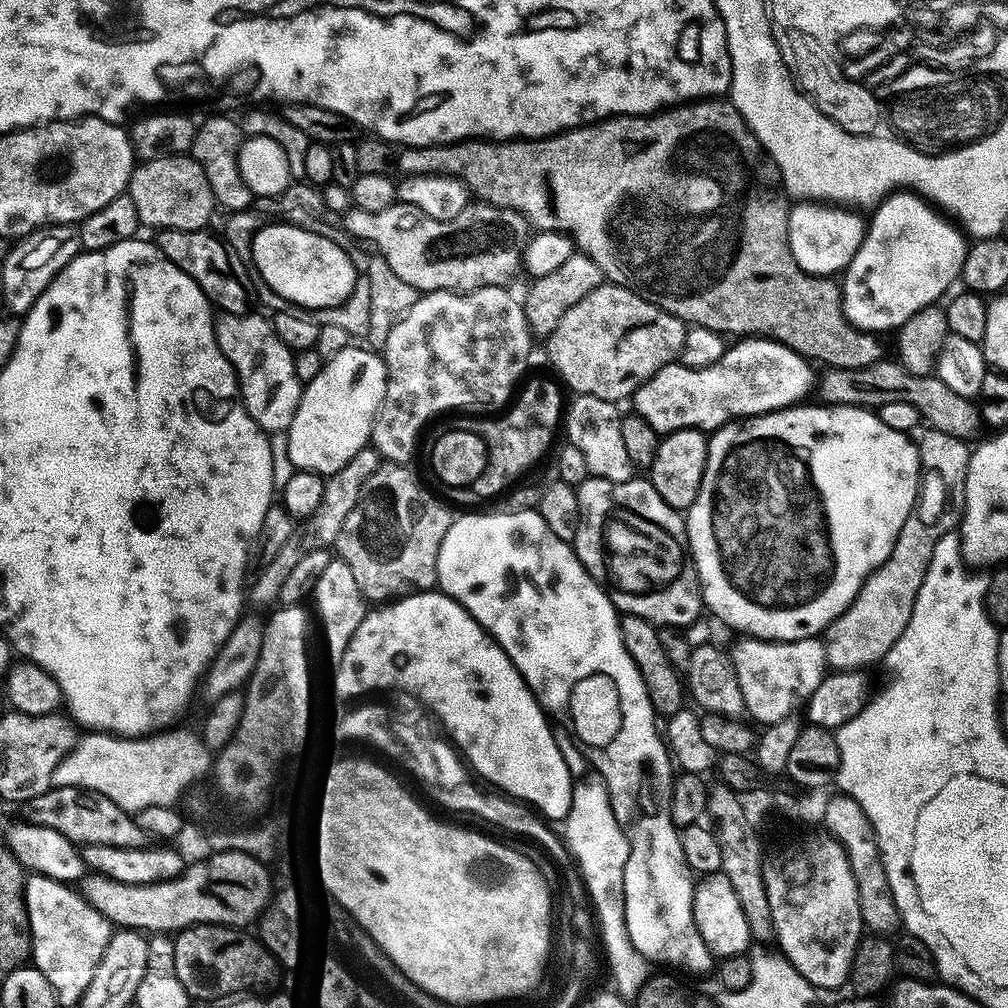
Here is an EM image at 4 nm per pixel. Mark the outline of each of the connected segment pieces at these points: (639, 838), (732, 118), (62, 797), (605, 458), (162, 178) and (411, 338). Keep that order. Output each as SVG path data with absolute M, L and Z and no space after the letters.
M472 510L467 514L469 516L457 515L452 521L450 530L446 530L446 538L442 538L442 546L438 550L438 566L436 567L436 583L439 591L452 600L457 600L460 607L465 608L475 618L476 623L481 624L488 632L488 635L493 636L500 643L502 650L506 650L506 654L514 662L517 672L522 674L522 678L536 695L536 700L540 703L541 709L549 717L555 718L557 716L560 722L567 725L572 735L586 749L589 765L605 780L609 796L612 799L614 816L620 823L631 848L629 860L624 868L624 910L629 935L634 946L647 960L655 965L657 965L656 963L669 964L672 968L685 968L688 972L708 972L711 968L713 971L714 957L711 950L706 946L706 942L702 942L702 934L698 934L698 926L694 922L694 914L692 913L694 873L688 867L686 854L682 854L682 842L680 841L678 827L671 820L672 784L674 779L672 768L674 769L674 764L670 759L669 745L666 743L661 729L656 729L658 717L656 711L652 708L650 698L646 694L642 674L638 674L638 666L634 666L634 658L630 658L630 654L622 642L620 616L616 607L610 602L610 598L604 593L604 589L601 588L598 581L582 566L582 562L576 556L575 547L569 541L558 538L558 534L554 534L554 530L550 530L550 526L546 526L546 522L542 522L539 511L515 512L514 514L498 514L497 512L482 514Z
M705 98L703 100L666 108L646 116L610 116L606 120L597 120L595 124L584 124L580 128L569 128L567 132L560 132L556 136L546 136L542 140L490 140L487 138L465 140L461 138L457 140L455 144L431 144L430 146L422 146L421 148L404 146L399 149L398 155L395 157L395 167L399 169L404 176L453 176L468 188L469 193L471 193L477 201L485 204L492 204L495 208L509 208L510 210L514 210L519 216L523 216L533 229L541 232L567 234L571 237L573 245L575 245L579 251L583 252L585 256L588 256L594 262L594 266L598 266L598 270L602 270L605 281L617 284L623 288L629 288L631 292L639 292L641 296L646 298L646 302L650 302L654 306L658 306L662 310L674 314L679 320L683 320L685 325L705 328L706 330L714 330L728 338L767 338L770 340L777 340L779 344L786 346L790 350L794 350L800 356L804 357L805 360L809 362L821 360L821 362L824 363L822 365L827 366L828 368L856 370L859 367L870 366L872 363L878 362L885 355L884 348L876 341L879 339L877 339L873 333L856 328L845 318L841 301L841 285L837 283L835 279L826 276L811 276L808 272L802 271L798 266L798 262L794 262L794 254L788 245L789 205L787 203L783 204L776 196L763 196L763 194L752 185L752 167L755 166L756 159L758 159L759 156L762 156L760 143L756 140L756 135L748 129L748 124L742 118L740 111L738 111L738 109L736 109L736 107L727 99Z
M49 787L48 791L23 801L23 819L37 827L49 827L58 831L75 846L118 846L119 848L147 848L150 835L136 825L136 822L123 812L110 798L96 792L85 792L82 788Z
M576 396L567 405L563 431L568 431L567 443L578 446L578 451L586 457L586 466L592 476L610 482L626 482L633 479L634 469L630 454L626 454L626 445L622 442L621 409L610 400L593 396Z
M191 155L154 158L137 163L128 179L126 195L134 198L138 218L145 229L194 230L199 232L209 227L214 201L207 188L206 174Z
M501 286L499 288L475 288L473 292L426 292L420 294L414 306L409 308L408 312L393 325L390 330L390 336L386 339L386 344L382 351L386 374L388 375L386 394L382 398L382 406L376 411L376 421L372 427L372 439L370 441L371 447L375 448L385 461L405 466L411 465L413 463L411 461L412 455L415 454L416 456L418 452L418 438L416 440L416 435L423 430L424 423L426 423L431 416L438 415L439 412L448 412L451 408L460 408L456 410L480 410L476 408L501 407L500 409L503 409L505 405L513 399L514 393L521 383L520 375L526 372L528 368L526 356L530 353L534 345L534 337L532 333L528 331L528 323L526 322L523 303L521 303L517 297L515 300L515 298L507 292L508 290L507 287Z

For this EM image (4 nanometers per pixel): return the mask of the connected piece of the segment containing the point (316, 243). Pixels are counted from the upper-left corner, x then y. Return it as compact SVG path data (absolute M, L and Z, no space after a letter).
M268 222L253 238L253 264L266 285L281 299L300 310L336 307L346 302L354 290L358 270L348 252L319 230Z

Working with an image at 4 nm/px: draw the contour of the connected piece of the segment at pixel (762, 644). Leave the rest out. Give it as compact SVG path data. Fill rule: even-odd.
M815 635L805 640L737 640L730 648L734 674L738 674L745 713L760 726L778 723L795 713L818 690L829 667L824 641Z

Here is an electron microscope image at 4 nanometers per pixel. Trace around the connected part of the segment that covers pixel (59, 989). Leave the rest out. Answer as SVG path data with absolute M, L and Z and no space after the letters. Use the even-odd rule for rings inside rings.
M35 874L24 881L24 912L28 916L31 963L52 987L57 1005L77 1005L110 942L113 925L67 883Z

